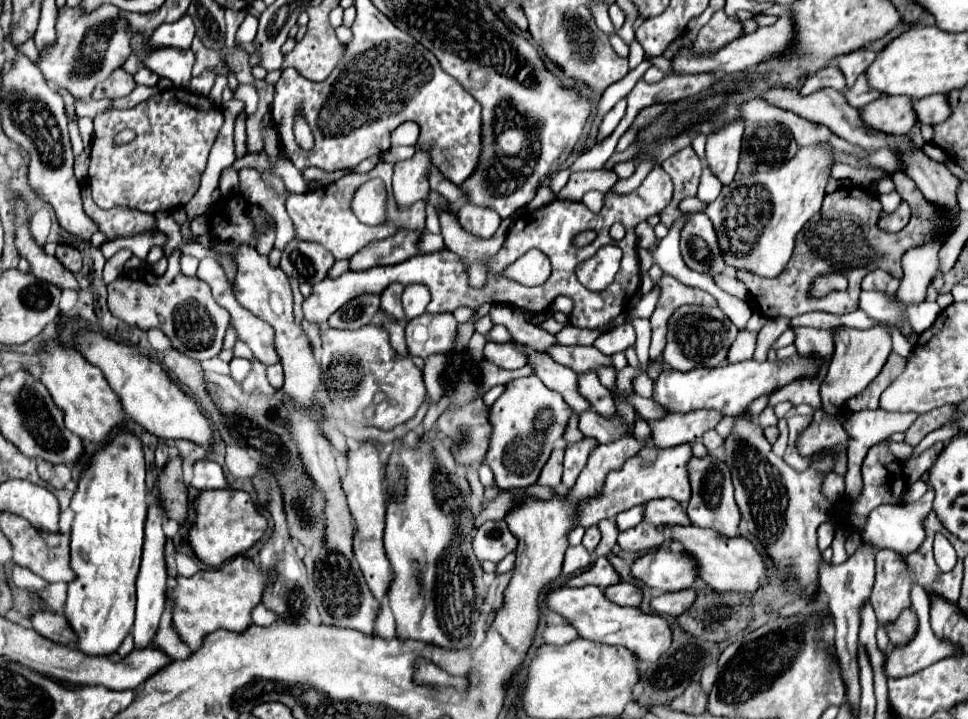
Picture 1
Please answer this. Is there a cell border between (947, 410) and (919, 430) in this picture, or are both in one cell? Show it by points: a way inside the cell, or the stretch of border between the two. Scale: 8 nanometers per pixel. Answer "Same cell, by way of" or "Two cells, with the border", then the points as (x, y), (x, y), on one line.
Same cell, by way of (934, 424)

